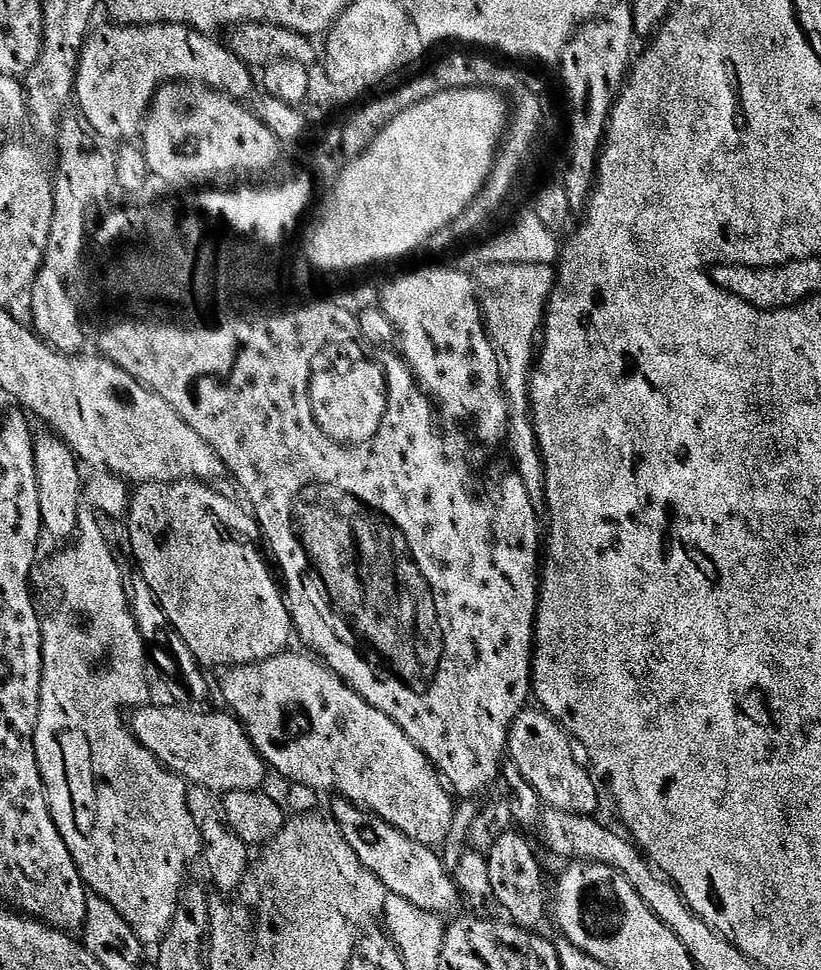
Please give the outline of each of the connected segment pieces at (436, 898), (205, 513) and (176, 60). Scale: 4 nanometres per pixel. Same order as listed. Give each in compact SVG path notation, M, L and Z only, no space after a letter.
M333 800L336 801L332 804L330 815L336 822L339 835L350 842L362 866L369 868L387 886L391 895L406 898L406 902L414 902L414 906L443 918L459 906L462 901L460 887L456 885L453 873L444 868L441 853L435 847L414 842L402 834L402 830L390 826L390 822L351 800Z
M199 480L137 487L128 506L126 521L132 552L140 567L139 575L148 583L150 590L154 590L166 618L172 623L172 629L182 637L186 646L190 646L194 658L205 669L227 670L279 656L289 647L294 616L281 585L278 580L276 585L256 545L261 543L262 533L255 515L246 510L243 503L235 504L230 497L212 488L215 487L211 483Z
M149 24L147 26L112 26L116 28L100 28L91 33L80 55L77 66L74 100L80 103L79 115L83 123L101 141L132 142L141 135L144 118L152 107L152 97L162 84L183 82L185 84L201 84L222 92L234 100L247 101L252 92L253 69L237 58L232 49L220 44L211 35L188 28L184 24Z

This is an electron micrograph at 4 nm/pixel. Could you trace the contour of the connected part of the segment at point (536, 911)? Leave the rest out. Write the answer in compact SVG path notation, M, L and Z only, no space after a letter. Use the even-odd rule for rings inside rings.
M520 830L508 831L486 852L490 866L491 899L497 900L508 911L507 919L522 928L534 930L544 918L544 907L549 907L548 888L544 885L544 872L532 844Z

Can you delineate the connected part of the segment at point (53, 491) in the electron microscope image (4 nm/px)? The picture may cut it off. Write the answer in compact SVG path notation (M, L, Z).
M44 430L41 436L39 433L35 437L34 462L37 470L38 501L41 503L43 531L47 535L57 536L58 539L67 541L77 535L80 522L82 511L81 465L76 455L72 453L72 447L51 430Z

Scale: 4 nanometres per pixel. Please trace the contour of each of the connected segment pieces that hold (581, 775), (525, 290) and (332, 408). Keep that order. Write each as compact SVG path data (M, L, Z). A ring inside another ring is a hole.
M525 710L520 717L512 723L508 731L507 755L511 763L534 786L545 805L558 811L575 812L580 816L596 814L600 808L600 792L592 781L593 773L580 765L576 757L577 749L565 732L547 712L543 710ZM576 751L576 752L575 752ZM592 775L592 776L591 776Z
M498 264L479 269L478 295L484 323L507 367L508 364L512 368L533 367L538 333L546 320L546 309L552 298L552 289L556 287L556 277L557 273L546 265Z
M379 363L356 364L341 376L317 371L310 385L313 416L336 444L369 444L380 433L387 408L387 378Z

